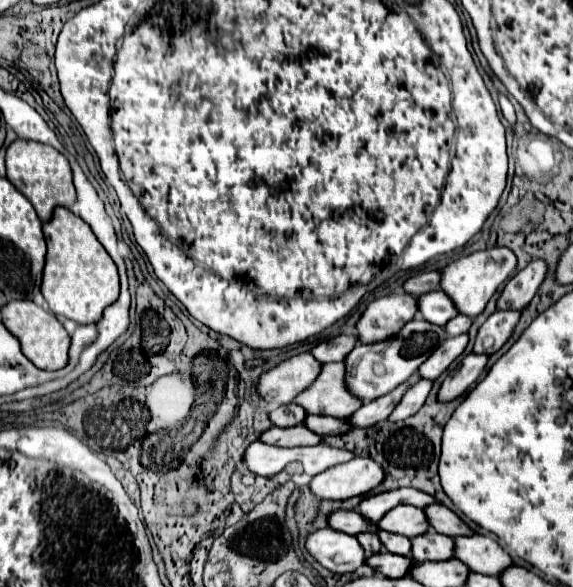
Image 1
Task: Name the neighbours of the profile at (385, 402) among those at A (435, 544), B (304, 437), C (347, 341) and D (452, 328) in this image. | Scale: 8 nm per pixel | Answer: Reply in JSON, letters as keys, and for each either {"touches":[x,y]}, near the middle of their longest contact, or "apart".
{"A":"apart","B":"apart","C":"apart","D":"apart"}

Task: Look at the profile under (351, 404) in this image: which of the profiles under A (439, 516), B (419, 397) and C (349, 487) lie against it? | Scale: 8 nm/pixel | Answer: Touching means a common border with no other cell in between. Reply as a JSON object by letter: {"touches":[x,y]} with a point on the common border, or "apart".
{"A":"apart","B":"apart","C":"apart"}

